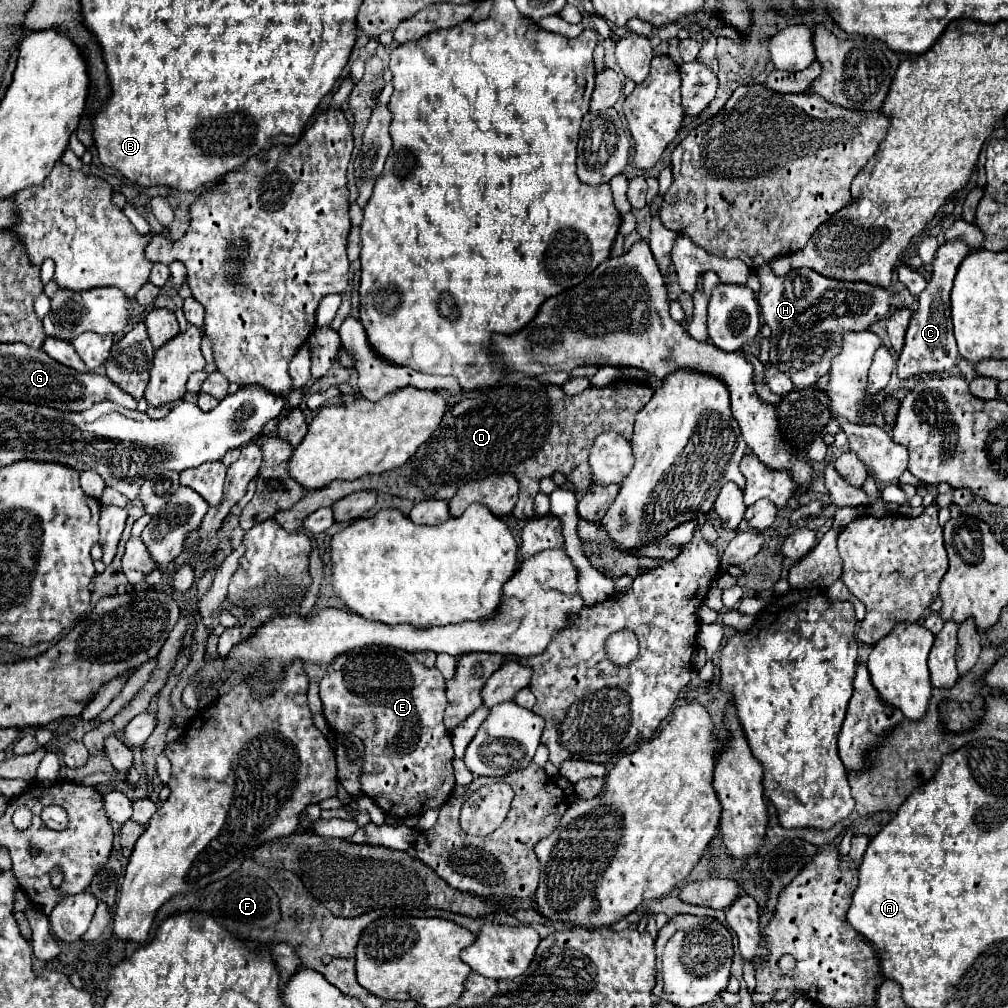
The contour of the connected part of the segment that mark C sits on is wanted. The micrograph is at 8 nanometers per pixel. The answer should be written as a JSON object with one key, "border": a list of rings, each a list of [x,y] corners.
{"border":[[[950,239],[944,241],[938,251],[936,259],[932,263],[932,279],[928,281],[926,289],[920,293],[918,309],[912,315],[910,327],[906,331],[906,343],[898,359],[898,377],[908,379],[914,375],[922,373],[942,373],[948,371],[956,359],[958,359],[958,349],[956,349],[956,339],[952,333],[952,319],[950,319],[950,291],[954,285],[954,275],[962,263],[962,259],[972,253],[974,247],[970,247],[964,239]]]}

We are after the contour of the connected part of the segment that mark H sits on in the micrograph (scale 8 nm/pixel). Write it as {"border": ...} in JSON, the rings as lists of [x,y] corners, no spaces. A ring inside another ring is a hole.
{"border":[[[762,265],[758,275],[762,283],[758,293],[762,319],[772,329],[770,363],[786,373],[796,389],[806,389],[828,373],[846,331],[866,331],[890,311],[892,293],[870,283],[828,279],[812,269],[792,269],[778,277],[768,265]]]}

